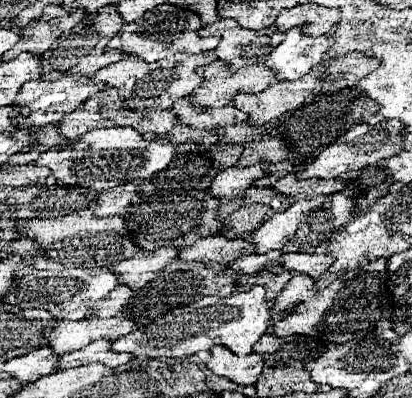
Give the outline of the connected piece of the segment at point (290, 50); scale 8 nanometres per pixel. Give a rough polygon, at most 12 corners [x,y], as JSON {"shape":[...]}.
{"shape":[[289,29],[277,55],[261,63],[277,81],[303,77],[331,37],[305,37]]}

